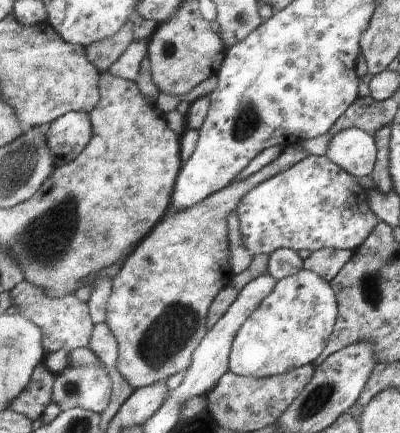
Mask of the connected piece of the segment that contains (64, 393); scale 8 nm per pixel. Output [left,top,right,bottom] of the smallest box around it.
[51,364,112,415]

